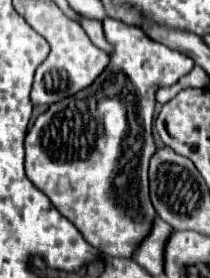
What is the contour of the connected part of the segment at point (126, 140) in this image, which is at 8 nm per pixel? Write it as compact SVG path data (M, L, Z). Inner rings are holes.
M105 18L103 28L105 38L113 44L111 64L89 88L51 104L43 114L37 116L35 124L25 136L25 174L51 200L59 214L75 224L91 246L109 256L129 258L135 246L139 246L147 236L153 218L157 216L149 200L147 186L147 166L157 150L153 134L155 94L159 88L171 86L181 76L189 74L193 64L183 52L169 50L167 46L153 42L145 32L141 32L141 28L127 26L113 18Z

